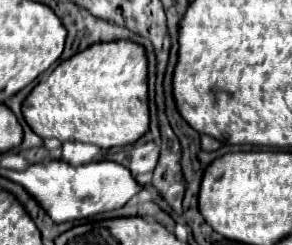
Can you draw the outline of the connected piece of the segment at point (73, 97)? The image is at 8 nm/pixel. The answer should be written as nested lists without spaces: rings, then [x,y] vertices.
[[[125,39],[87,47],[61,61],[39,81],[25,97],[21,111],[27,125],[41,139],[55,137],[63,143],[81,141],[101,149],[131,145],[149,131],[145,49]]]

